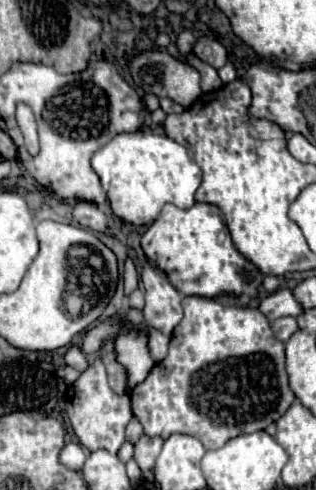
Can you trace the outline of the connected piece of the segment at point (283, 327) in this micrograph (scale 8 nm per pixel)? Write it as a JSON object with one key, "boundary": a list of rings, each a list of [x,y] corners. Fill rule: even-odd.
{"boundary":[[[289,316],[287,318],[279,318],[279,320],[275,320],[271,324],[271,328],[273,328],[275,338],[279,338],[281,342],[287,342],[293,336],[293,332],[297,332],[297,320],[289,318]]]}

